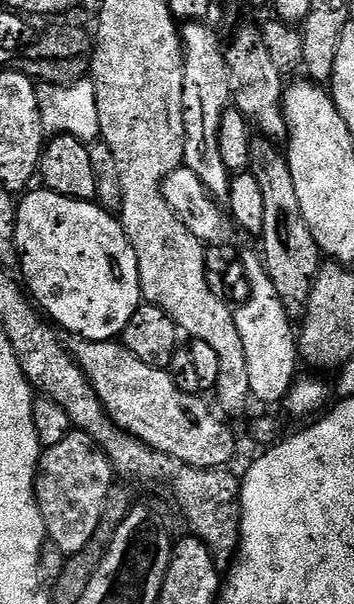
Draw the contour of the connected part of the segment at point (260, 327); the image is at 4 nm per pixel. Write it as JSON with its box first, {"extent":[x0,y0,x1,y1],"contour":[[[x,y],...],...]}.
{"extent":[234,251,301,404],"contour":[[[251,251],[242,252],[241,262],[247,271],[247,280],[251,286],[251,296],[234,308],[237,333],[245,345],[245,362],[249,365],[249,389],[251,398],[259,403],[282,404],[290,387],[296,381],[298,367],[301,367],[297,331],[291,328],[292,316],[287,306],[277,297],[273,281],[269,281],[267,269],[262,258]]]}

